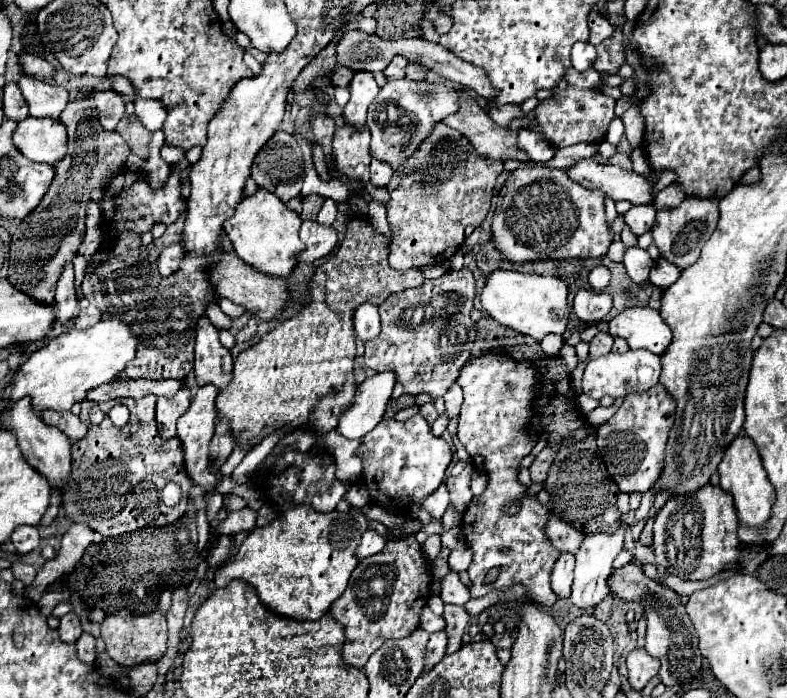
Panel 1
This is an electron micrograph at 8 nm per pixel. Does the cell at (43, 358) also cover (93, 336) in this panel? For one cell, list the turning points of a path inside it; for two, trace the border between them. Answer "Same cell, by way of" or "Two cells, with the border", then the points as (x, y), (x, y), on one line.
Same cell, by way of (69, 353)

